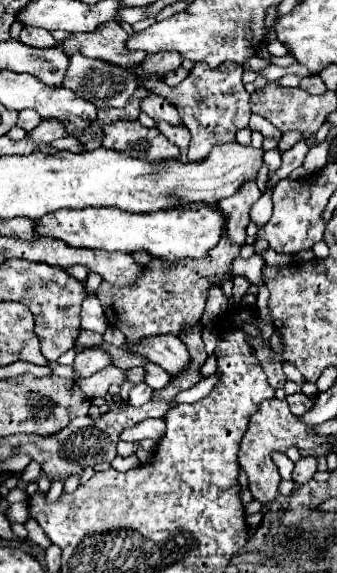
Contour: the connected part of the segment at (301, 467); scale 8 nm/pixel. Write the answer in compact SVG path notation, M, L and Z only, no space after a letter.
M302 456L296 462L296 468L292 472L292 478L298 484L306 484L316 474L316 470L318 470L318 460L314 456Z

